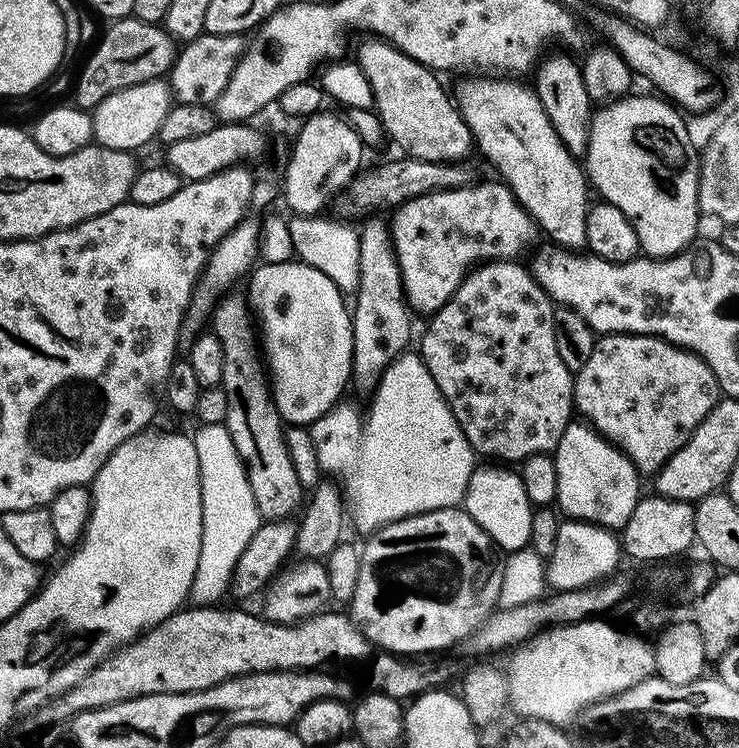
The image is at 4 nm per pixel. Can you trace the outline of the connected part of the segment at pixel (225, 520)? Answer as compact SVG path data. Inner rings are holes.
M205 424L194 432L202 486L202 550L198 554L198 570L194 574L191 599L208 606L229 587L236 563L262 523L256 511L254 494L244 473L244 464L236 457L234 442L223 424Z

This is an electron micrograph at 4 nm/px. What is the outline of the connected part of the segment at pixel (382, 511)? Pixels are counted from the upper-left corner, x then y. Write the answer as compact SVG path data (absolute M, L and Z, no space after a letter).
M401 354L385 370L384 376L380 380L374 395L371 397L372 409L368 412L368 421L364 424L364 429L360 432L360 420L356 416L352 416L352 412L347 408L344 402L341 402L327 412L321 420L317 420L314 425L314 437L317 448L317 463L319 467L326 473L333 472L335 479L342 482L342 491L346 501L347 511L350 513L350 520L356 523L356 528L363 534L371 534L377 528L388 524L391 520L401 520L407 516L414 516L418 512L433 512L436 508L450 508L459 505L464 499L464 491L468 485L474 471L474 453L470 442L466 442L466 438L462 434L462 430L458 426L458 422L454 418L454 414L450 410L448 403L444 401L444 395L438 390L438 386L434 382L434 378L430 378L430 370L426 370L424 361L419 355Z

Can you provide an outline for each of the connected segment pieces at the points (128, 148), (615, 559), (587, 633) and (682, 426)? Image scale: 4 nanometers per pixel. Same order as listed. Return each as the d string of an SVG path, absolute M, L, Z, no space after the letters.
M163 79L142 82L138 86L126 86L112 92L98 107L91 109L92 135L95 143L110 150L135 153L136 148L157 139L160 127L166 122L167 112L174 105L172 89Z
M565 519L558 530L553 553L546 557L547 587L558 592L590 588L609 579L620 560L622 544L615 531L584 520Z
M593 618L572 625L545 629L539 636L533 637L527 644L519 645L512 653L508 665L510 682L510 708L515 715L520 714L526 720L539 719L567 727L576 716L603 700L608 700L622 692L651 679L656 673L657 660L655 649L642 638L624 634L618 629Z
M613 332L599 337L586 366L575 373L572 382L572 403L585 421L591 424L604 439L615 444L634 462L637 472L655 474L665 462L698 430L698 422L714 410L716 401L721 399L720 383L714 370L703 358L686 348L679 348L669 340L657 336L631 336L625 332Z

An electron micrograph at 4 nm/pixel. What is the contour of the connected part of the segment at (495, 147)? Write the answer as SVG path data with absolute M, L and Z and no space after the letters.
M496 78L500 80L468 80L460 88L460 100L458 96L458 107L460 113L464 115L464 120L468 124L468 128L474 137L475 147L478 152L481 152L494 167L500 171L499 179L507 184L508 189L516 195L516 200L525 210L532 215L533 220L536 222L537 229L541 233L544 232L549 236L553 245L569 250L580 250L587 245L588 239L586 238L586 222L588 221L588 210L590 207L590 199L588 200L588 192L590 193L590 185L585 169L582 167L581 161L573 156L571 152L566 150L566 146L562 142L562 138L558 138L558 134L554 130L554 126L550 122L550 118L546 118L546 110L542 106L542 102L536 96L535 91L531 87L528 88L524 84L519 84L519 79L516 78Z

